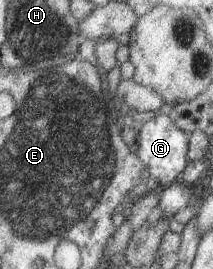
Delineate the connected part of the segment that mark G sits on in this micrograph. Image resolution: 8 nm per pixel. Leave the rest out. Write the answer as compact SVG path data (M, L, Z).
M160 113L156 118L149 119L137 130L135 136L137 147L136 156L149 172L145 186L148 191L160 193L175 180L186 167L187 138L182 130L172 125L172 120L167 115Z

